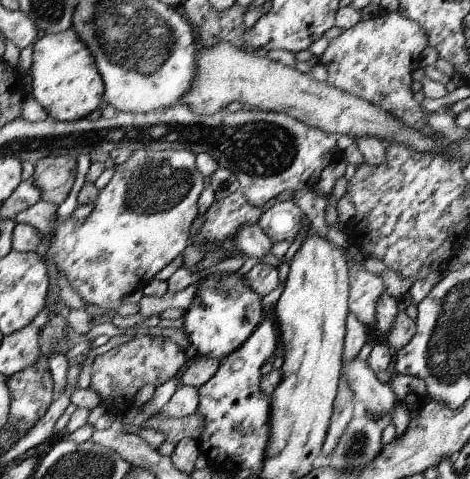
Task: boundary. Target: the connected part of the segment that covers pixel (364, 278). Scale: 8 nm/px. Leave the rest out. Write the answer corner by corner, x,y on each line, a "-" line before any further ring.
348,256
348,274
352,274
348,286
348,312
366,328
374,326
376,300
386,292
384,276
374,276
362,268
362,262
352,262

